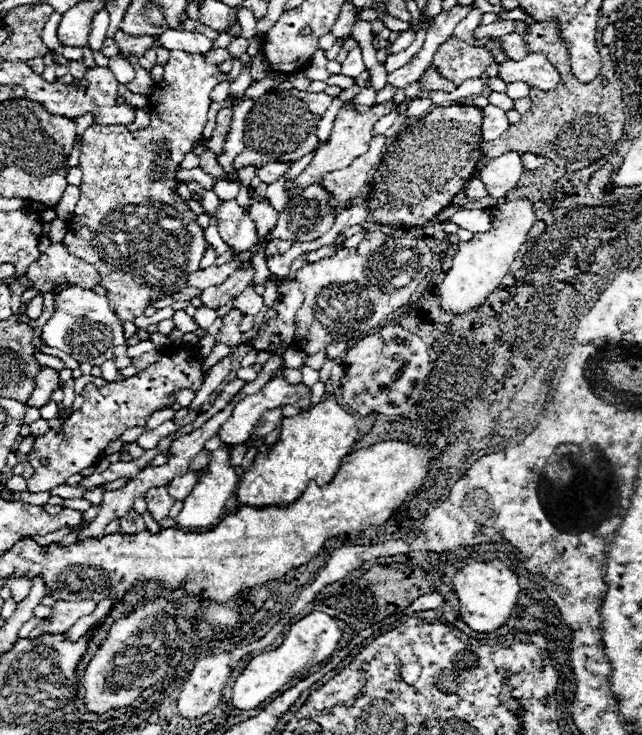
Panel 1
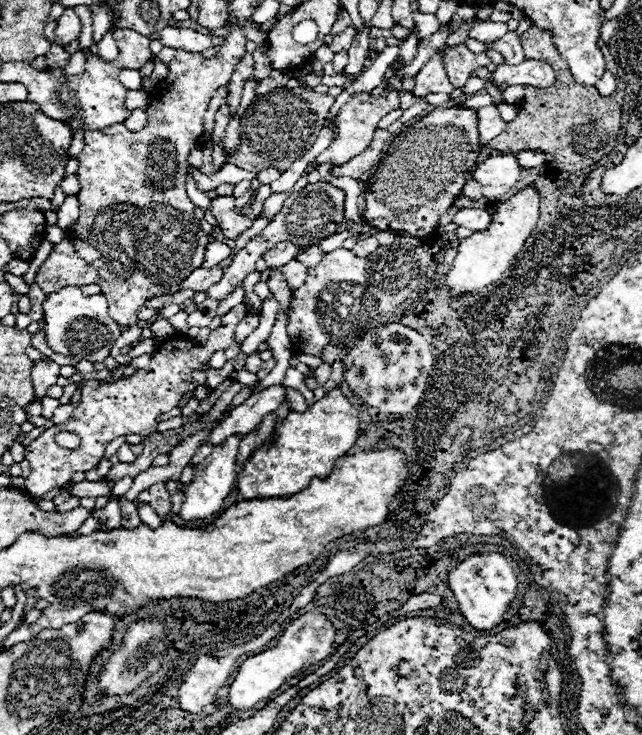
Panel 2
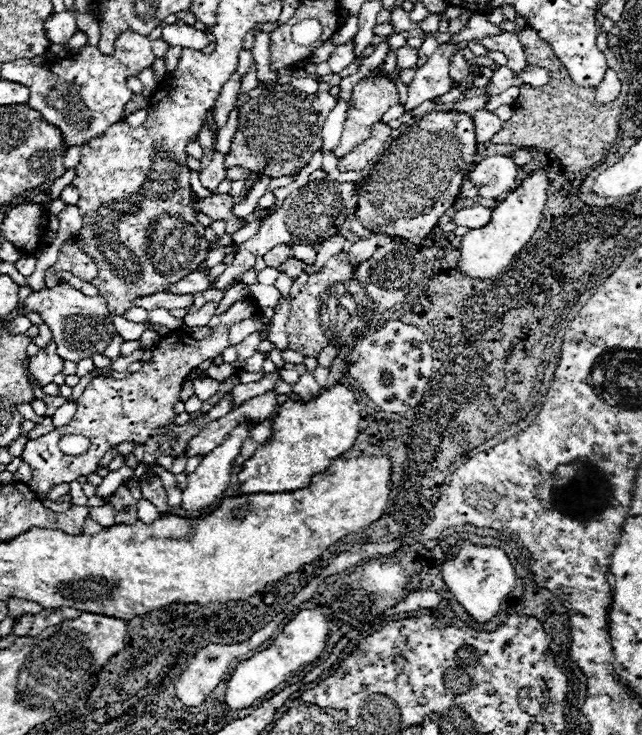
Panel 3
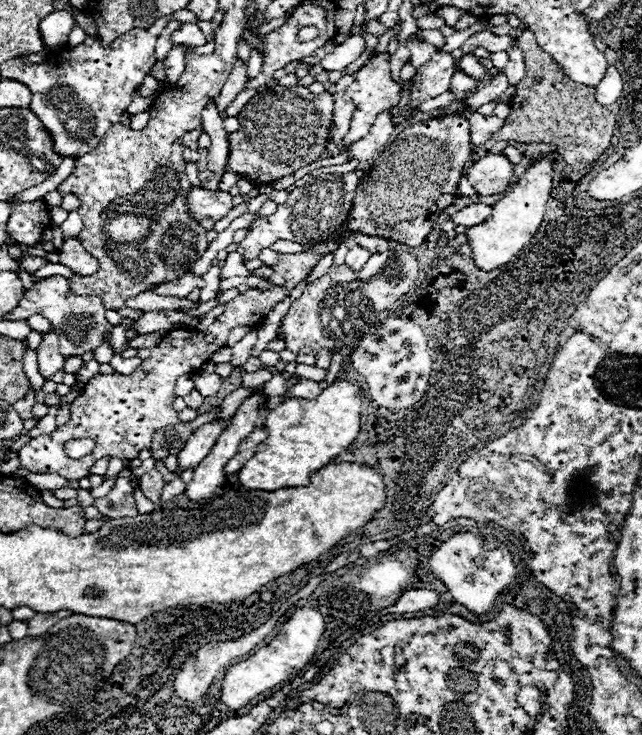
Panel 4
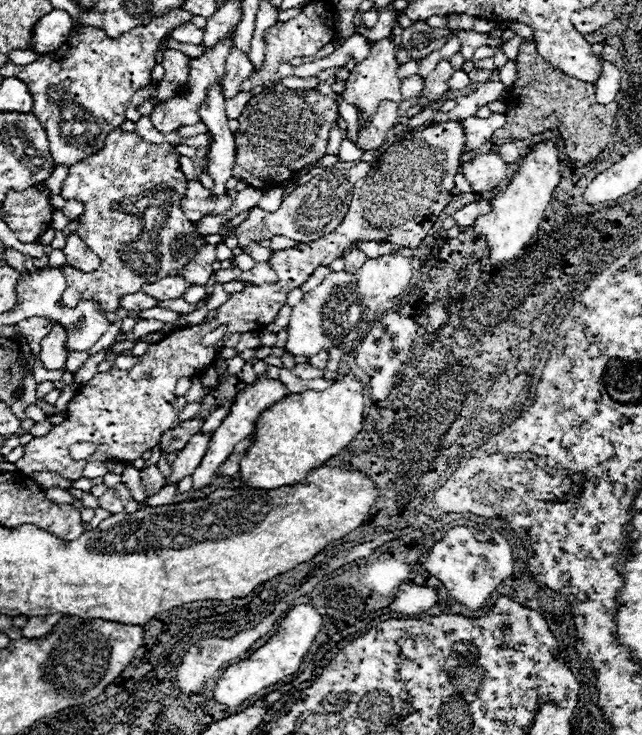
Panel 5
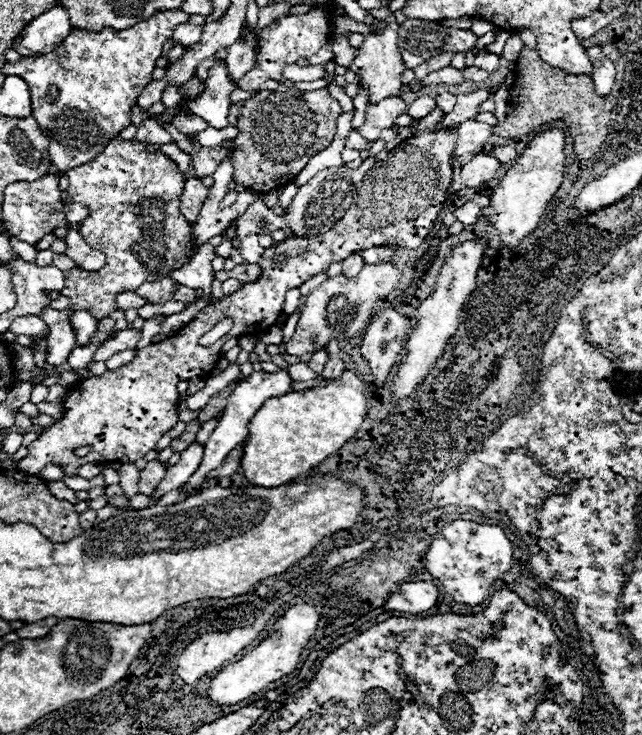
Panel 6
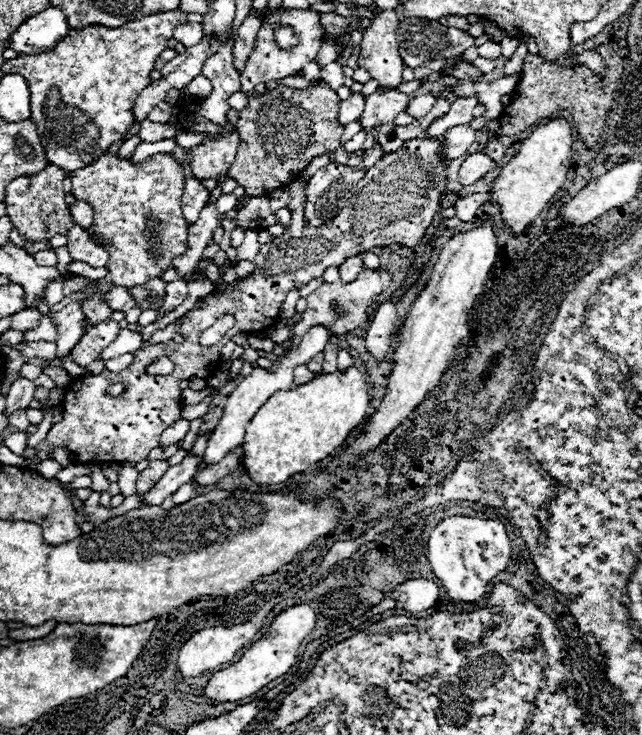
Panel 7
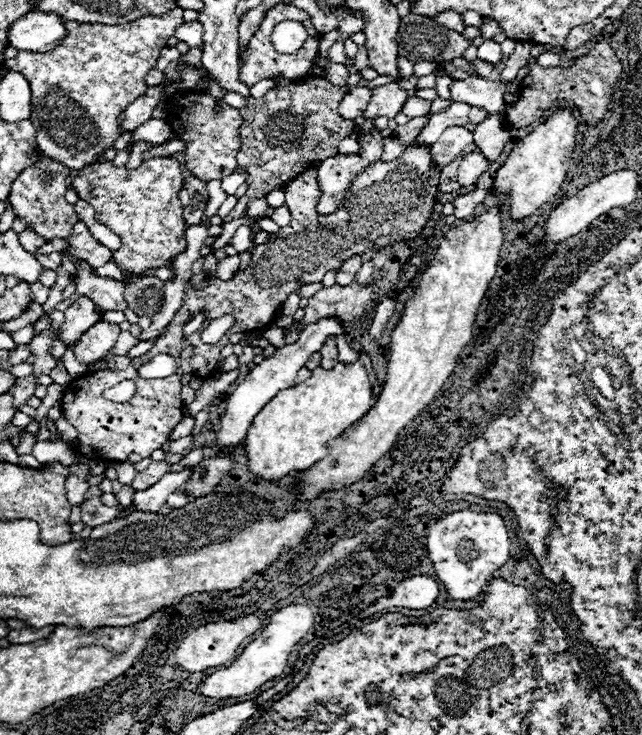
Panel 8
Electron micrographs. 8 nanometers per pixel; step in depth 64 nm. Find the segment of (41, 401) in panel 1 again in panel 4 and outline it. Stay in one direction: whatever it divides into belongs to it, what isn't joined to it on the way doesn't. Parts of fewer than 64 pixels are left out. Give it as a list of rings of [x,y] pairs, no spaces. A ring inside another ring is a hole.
[[[50,330],[42,336],[42,342],[38,346],[38,370],[48,380],[54,372],[64,368],[66,358],[58,350],[58,334]]]

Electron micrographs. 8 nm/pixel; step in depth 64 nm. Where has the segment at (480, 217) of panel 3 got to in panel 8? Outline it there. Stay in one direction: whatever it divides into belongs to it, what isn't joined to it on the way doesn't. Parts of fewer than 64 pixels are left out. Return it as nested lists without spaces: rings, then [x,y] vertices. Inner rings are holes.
[[[476,188],[476,190],[472,190],[472,192],[468,192],[468,194],[456,196],[456,198],[452,200],[456,218],[460,218],[460,220],[470,218],[470,216],[474,214],[476,206],[478,206],[478,204],[482,204],[482,200],[484,200],[484,198],[486,198],[486,190],[478,190],[478,188]]]

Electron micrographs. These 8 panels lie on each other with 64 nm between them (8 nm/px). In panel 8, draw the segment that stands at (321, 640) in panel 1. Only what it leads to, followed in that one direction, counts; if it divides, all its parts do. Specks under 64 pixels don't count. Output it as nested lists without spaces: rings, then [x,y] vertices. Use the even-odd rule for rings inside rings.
[[[290,604],[290,606],[280,608],[276,614],[270,616],[268,626],[244,648],[244,652],[234,660],[232,666],[224,670],[216,670],[214,674],[202,680],[200,694],[222,700],[222,698],[244,696],[244,694],[254,692],[258,686],[276,678],[288,668],[288,656],[292,648],[298,644],[298,640],[302,640],[308,634],[312,624],[314,624],[314,614],[306,604]]]

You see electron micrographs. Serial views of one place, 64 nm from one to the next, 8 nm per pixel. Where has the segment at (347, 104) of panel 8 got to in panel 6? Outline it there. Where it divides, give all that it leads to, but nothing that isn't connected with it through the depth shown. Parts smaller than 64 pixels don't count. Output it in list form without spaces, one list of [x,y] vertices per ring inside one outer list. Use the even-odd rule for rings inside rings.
[[[352,110],[352,112],[346,112],[346,114],[340,114],[338,116],[338,130],[336,130],[336,136],[334,136],[331,145],[326,150],[310,158],[305,168],[294,178],[294,183],[298,187],[305,184],[325,168],[343,165],[341,151],[345,147],[348,134],[350,134],[350,122],[352,122],[354,114],[356,112]]]

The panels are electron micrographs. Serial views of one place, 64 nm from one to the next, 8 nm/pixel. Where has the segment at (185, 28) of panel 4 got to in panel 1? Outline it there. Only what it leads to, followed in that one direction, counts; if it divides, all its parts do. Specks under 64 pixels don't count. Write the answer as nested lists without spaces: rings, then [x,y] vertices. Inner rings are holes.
[[[166,28],[158,36],[158,42],[162,48],[168,48],[168,50],[184,50],[184,52],[196,52],[196,54],[204,54],[212,48],[210,38],[198,32],[190,32],[190,30]]]

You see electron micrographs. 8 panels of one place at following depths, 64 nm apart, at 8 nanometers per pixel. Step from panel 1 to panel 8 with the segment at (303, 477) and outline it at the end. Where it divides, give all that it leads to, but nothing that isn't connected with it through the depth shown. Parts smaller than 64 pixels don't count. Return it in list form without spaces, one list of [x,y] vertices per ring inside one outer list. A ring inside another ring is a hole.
[[[338,362],[332,370],[312,370],[312,376],[306,382],[278,392],[256,414],[244,438],[248,468],[266,480],[278,480],[290,472],[310,468],[328,454],[326,444],[358,422],[374,402],[376,396],[362,362]]]

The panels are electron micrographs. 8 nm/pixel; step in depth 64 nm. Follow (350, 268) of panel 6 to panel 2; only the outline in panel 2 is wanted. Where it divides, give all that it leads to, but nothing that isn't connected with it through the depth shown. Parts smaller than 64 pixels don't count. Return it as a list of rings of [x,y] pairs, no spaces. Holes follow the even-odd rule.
[[[364,236],[364,238],[360,238],[360,240],[356,242],[356,246],[354,246],[352,250],[354,250],[360,258],[364,258],[364,256],[372,254],[378,246],[380,246],[380,244],[378,244],[378,238],[376,238],[376,236]]]

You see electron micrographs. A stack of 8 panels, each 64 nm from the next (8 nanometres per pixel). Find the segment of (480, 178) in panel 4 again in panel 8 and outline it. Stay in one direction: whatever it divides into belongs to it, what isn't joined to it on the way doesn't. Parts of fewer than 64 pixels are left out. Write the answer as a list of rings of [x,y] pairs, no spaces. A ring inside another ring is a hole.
[[[470,152],[470,154],[464,154],[464,160],[460,162],[460,168],[458,168],[458,184],[460,186],[468,186],[468,184],[474,184],[476,178],[488,170],[488,160],[478,154],[478,152]]]

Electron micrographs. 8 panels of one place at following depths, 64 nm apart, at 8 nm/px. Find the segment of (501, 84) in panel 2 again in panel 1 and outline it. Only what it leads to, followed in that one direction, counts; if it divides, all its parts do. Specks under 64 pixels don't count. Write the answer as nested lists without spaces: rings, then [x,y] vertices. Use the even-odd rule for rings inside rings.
[[[528,54],[520,62],[508,60],[508,62],[500,64],[498,78],[504,80],[506,84],[526,82],[528,86],[534,86],[540,90],[550,90],[560,82],[558,70],[542,54]]]

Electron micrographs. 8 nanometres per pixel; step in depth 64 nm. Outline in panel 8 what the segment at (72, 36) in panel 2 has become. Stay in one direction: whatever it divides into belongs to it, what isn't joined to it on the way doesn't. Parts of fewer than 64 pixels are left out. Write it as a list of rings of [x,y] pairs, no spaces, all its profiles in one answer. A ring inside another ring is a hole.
[[[30,12],[16,22],[12,22],[8,32],[8,44],[16,50],[28,52],[46,52],[54,50],[58,42],[66,36],[66,28],[58,14]]]

